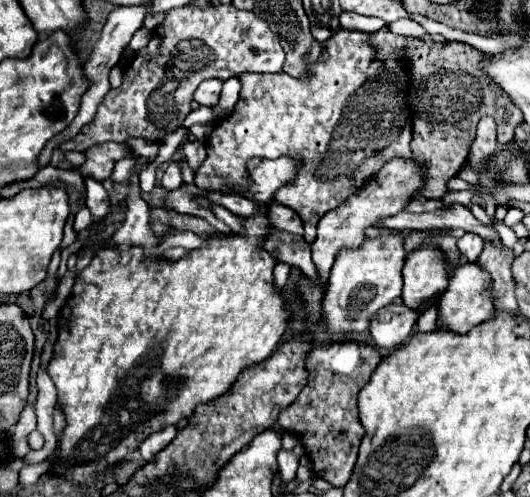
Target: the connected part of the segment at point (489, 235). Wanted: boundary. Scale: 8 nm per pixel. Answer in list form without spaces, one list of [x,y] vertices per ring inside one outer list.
[[[449,204],[443,208],[435,208],[431,212],[421,212],[421,214],[409,214],[409,212],[399,212],[393,218],[383,220],[383,224],[379,226],[387,226],[387,228],[411,228],[411,230],[427,230],[427,228],[439,228],[439,230],[447,230],[447,228],[463,228],[465,232],[475,232],[479,234],[483,240],[493,240],[497,242],[499,236],[495,232],[493,226],[481,224],[469,206],[465,204]]]

